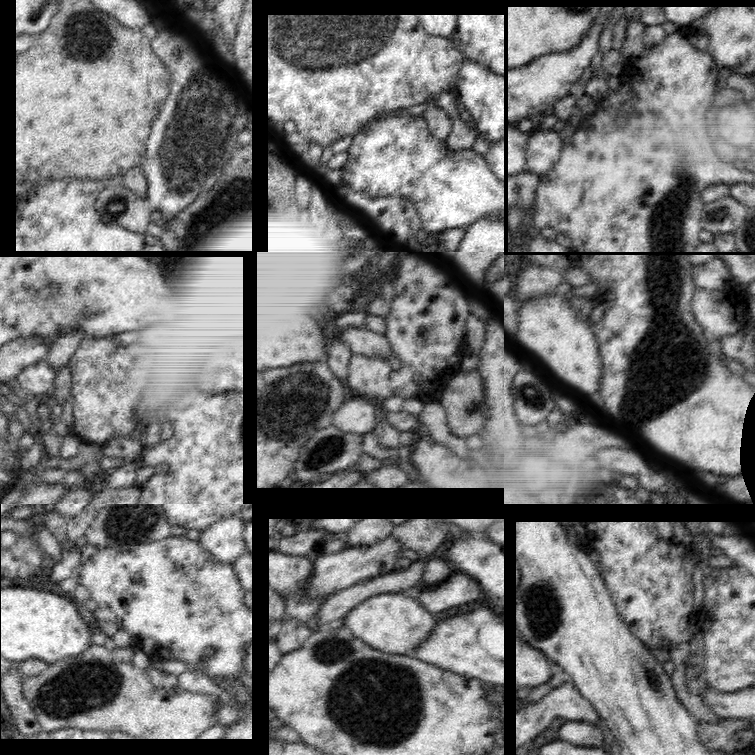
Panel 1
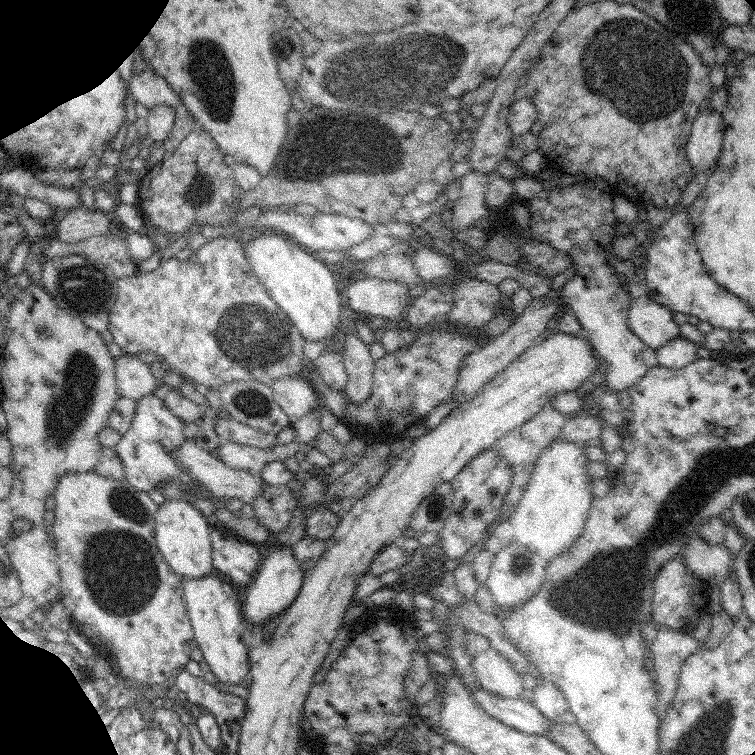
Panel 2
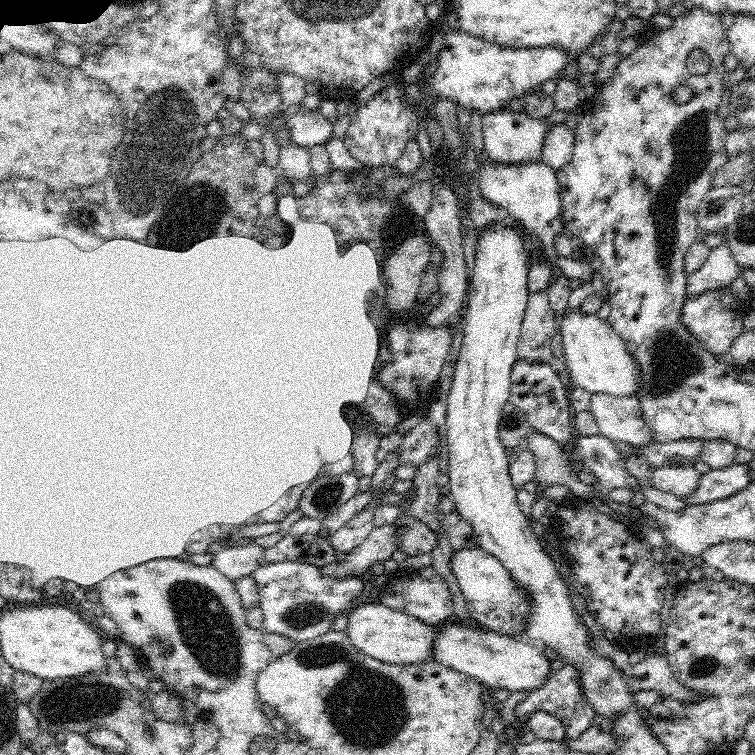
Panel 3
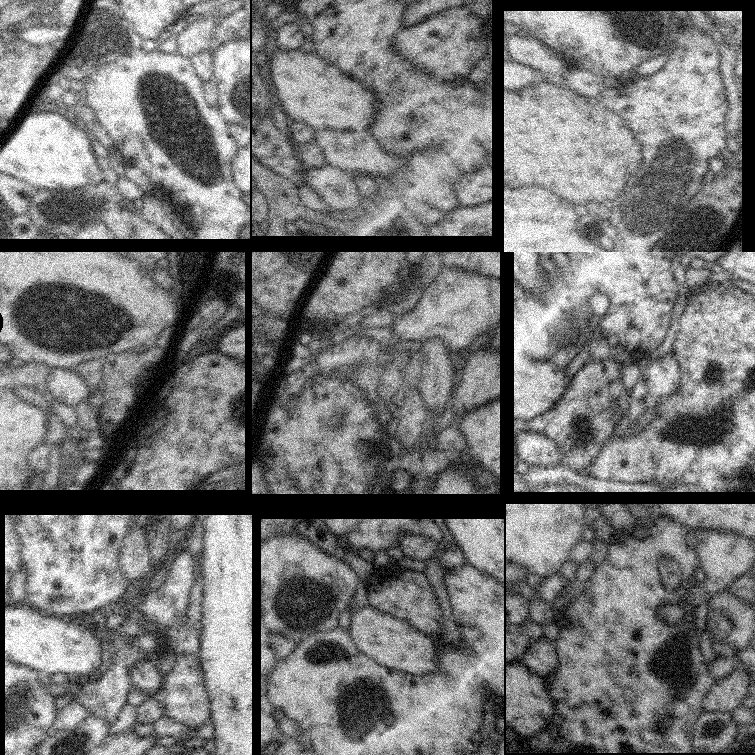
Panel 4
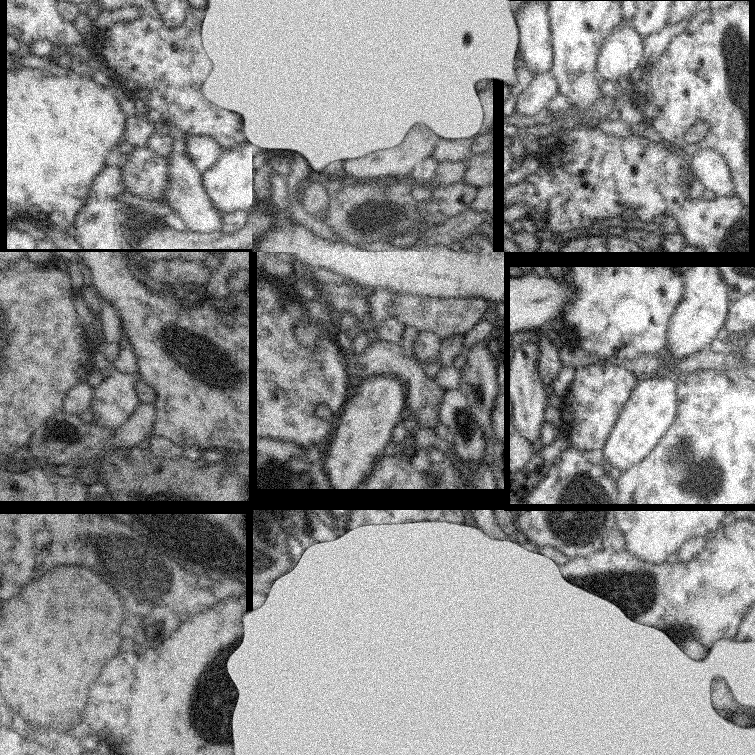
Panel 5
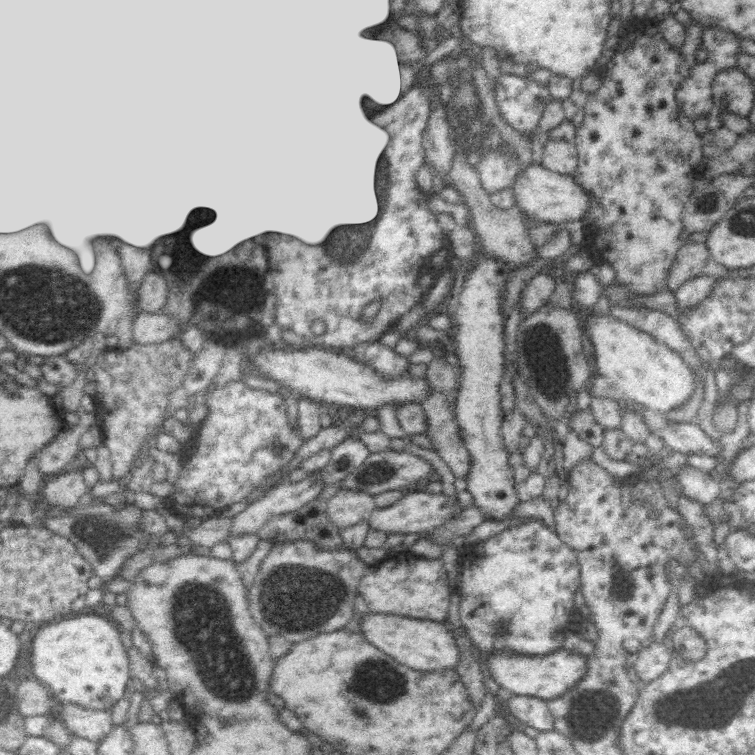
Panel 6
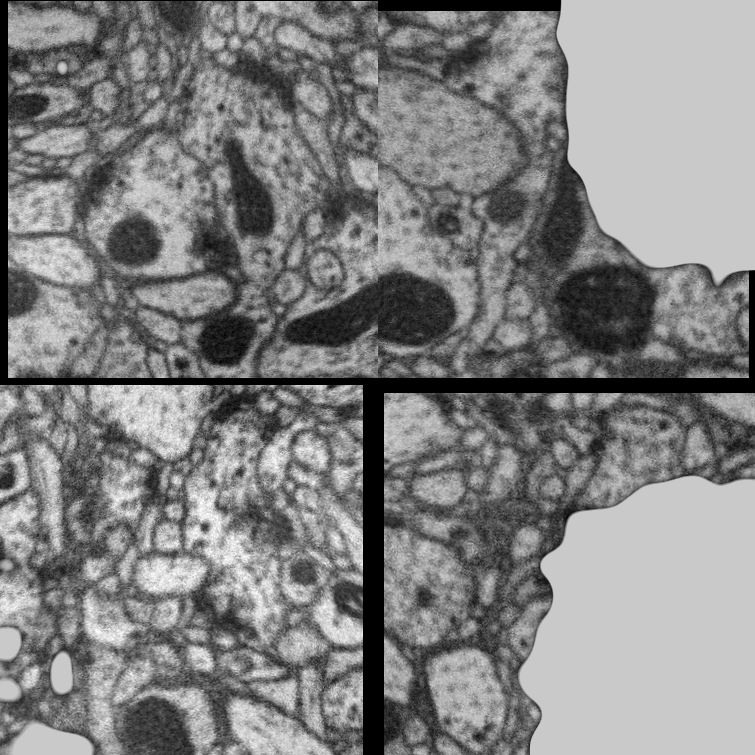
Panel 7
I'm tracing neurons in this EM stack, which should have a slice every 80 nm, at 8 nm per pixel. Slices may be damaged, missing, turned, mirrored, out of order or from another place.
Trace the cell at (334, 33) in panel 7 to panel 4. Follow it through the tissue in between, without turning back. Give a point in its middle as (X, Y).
(310, 91)

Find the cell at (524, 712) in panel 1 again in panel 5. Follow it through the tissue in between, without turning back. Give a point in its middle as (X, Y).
(585, 175)

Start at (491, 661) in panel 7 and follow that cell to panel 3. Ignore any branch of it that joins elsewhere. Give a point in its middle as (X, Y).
(57, 643)

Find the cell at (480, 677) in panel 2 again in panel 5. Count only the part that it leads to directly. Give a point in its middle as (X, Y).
(537, 95)

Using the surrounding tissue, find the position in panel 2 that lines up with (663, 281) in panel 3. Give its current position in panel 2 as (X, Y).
(667, 520)

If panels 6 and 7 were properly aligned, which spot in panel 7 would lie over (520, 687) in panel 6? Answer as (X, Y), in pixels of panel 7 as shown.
(150, 303)

